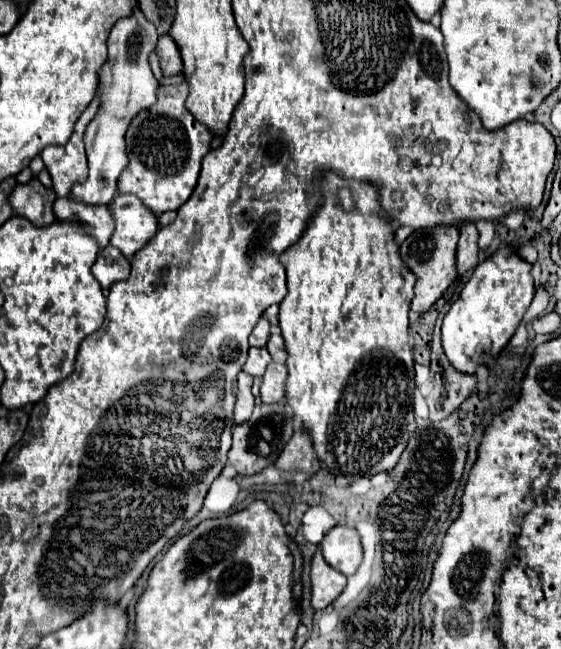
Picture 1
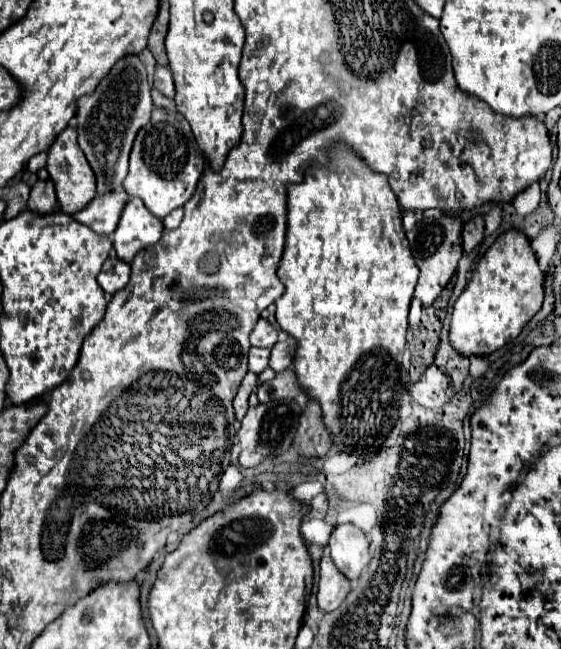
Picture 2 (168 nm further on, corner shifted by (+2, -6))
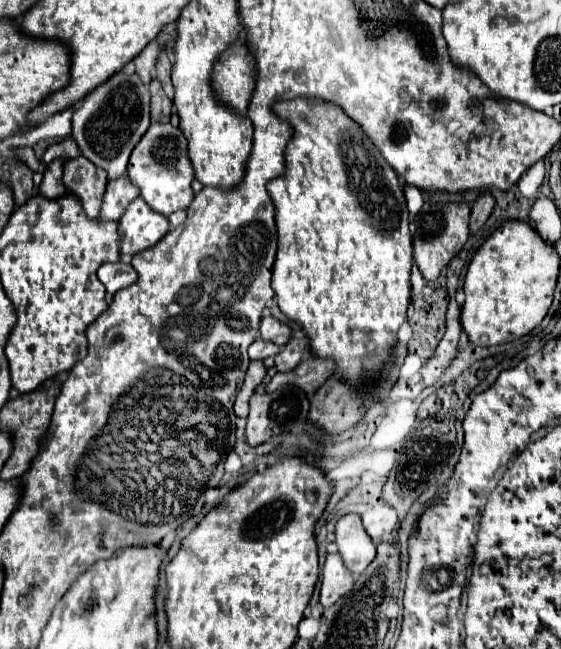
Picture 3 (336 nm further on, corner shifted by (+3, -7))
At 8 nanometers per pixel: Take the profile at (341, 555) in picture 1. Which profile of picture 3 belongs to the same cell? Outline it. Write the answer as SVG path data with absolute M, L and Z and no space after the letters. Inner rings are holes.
M344 515L336 523L336 545L346 563L346 567L360 575L374 559L374 543L366 533L360 515Z

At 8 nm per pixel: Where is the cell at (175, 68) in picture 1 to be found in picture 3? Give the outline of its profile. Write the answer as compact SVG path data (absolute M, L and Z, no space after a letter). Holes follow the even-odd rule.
M152 79L152 83L150 83L150 95L152 95L152 99L150 99L150 117L152 117L152 121L168 123L170 121L172 101L162 91L162 85L160 85L158 79Z

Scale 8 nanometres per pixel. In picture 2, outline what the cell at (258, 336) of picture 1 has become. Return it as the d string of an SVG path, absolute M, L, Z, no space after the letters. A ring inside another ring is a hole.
M259 318L259 322L251 332L251 346L271 348L275 342L277 342L277 330L265 318Z

